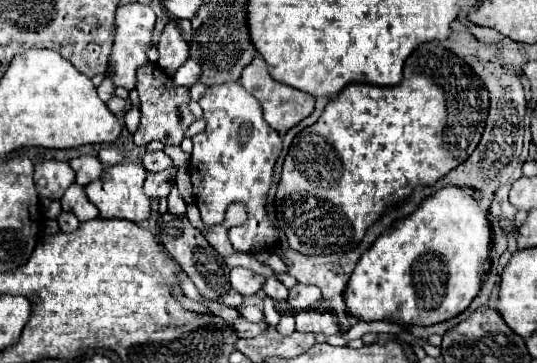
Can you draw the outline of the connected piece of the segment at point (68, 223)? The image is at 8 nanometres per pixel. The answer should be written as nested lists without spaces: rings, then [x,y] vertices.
[[[65,211],[57,217],[57,223],[59,223],[59,229],[61,231],[75,231],[79,227],[77,217],[73,213],[65,213]]]

